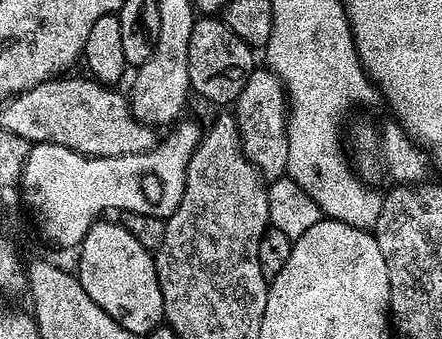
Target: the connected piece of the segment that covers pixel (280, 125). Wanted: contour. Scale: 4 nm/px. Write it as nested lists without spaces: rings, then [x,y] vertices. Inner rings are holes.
[[[268,67],[254,68],[252,75],[243,83],[235,102],[237,130],[241,136],[241,150],[265,178],[273,182],[287,173],[287,127],[289,126],[289,102],[283,83]]]

